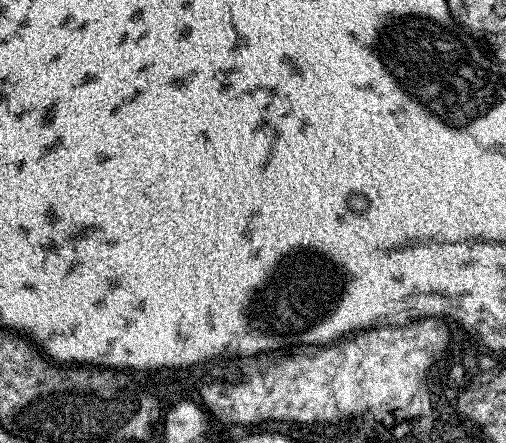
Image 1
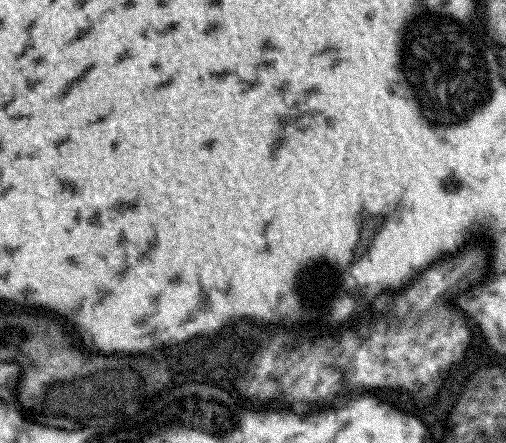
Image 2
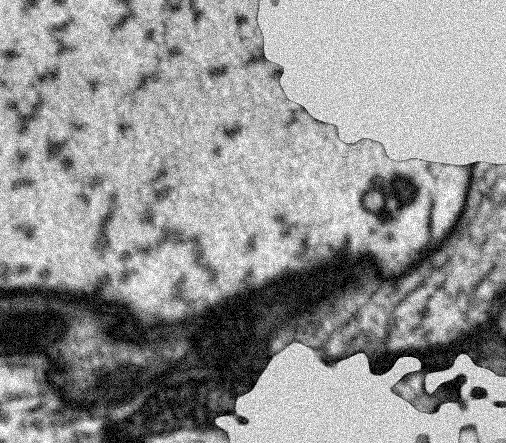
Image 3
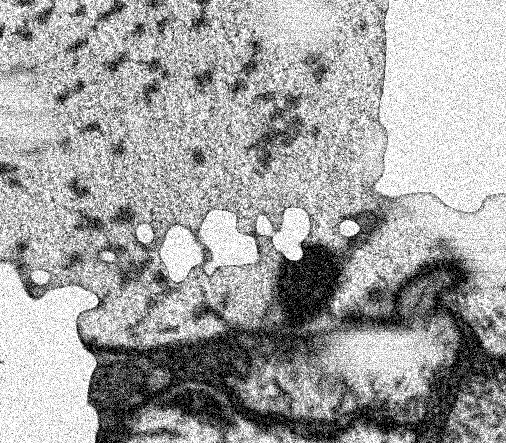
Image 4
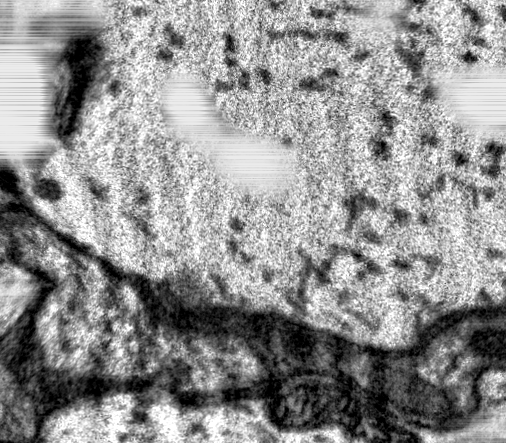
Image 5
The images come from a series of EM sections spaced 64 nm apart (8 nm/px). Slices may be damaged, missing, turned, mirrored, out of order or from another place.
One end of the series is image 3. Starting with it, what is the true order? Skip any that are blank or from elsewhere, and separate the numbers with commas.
3, 5, 2, 4, 1

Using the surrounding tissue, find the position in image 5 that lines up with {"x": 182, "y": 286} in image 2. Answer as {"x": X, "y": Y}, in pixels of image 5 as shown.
{"x": 323, "y": 288}

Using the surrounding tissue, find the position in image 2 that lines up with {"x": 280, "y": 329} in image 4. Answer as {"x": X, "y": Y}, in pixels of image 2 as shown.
{"x": 283, "y": 331}

